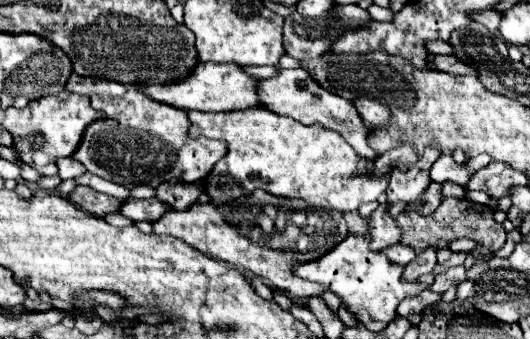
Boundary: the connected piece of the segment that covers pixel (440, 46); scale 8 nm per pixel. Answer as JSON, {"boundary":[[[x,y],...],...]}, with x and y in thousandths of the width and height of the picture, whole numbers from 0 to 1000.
{"boundary":[[[834,118],[825,121],[809,121],[804,127],[806,147],[815,159],[830,159],[830,162],[855,162],[855,142]]]}

